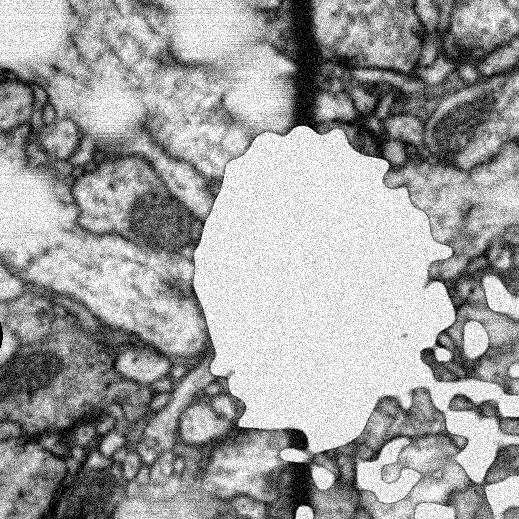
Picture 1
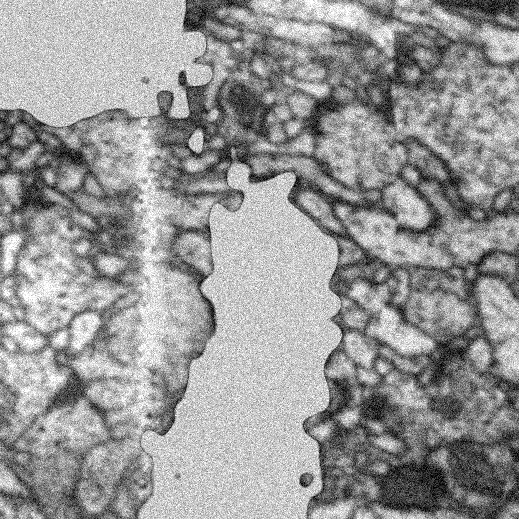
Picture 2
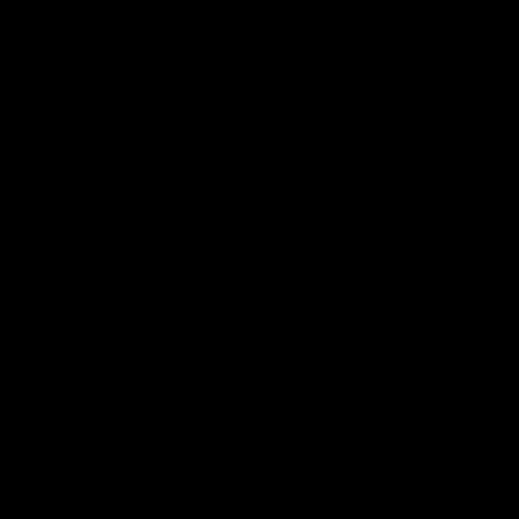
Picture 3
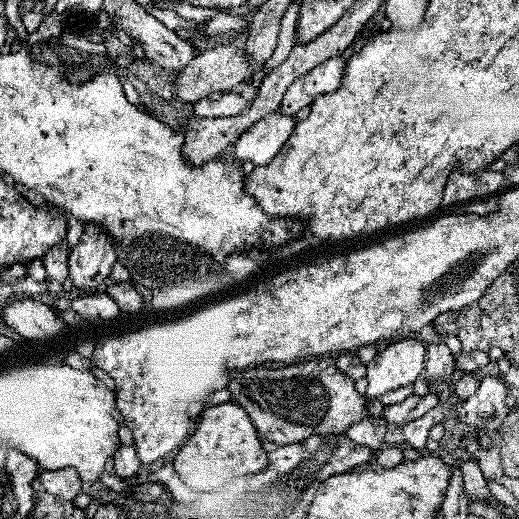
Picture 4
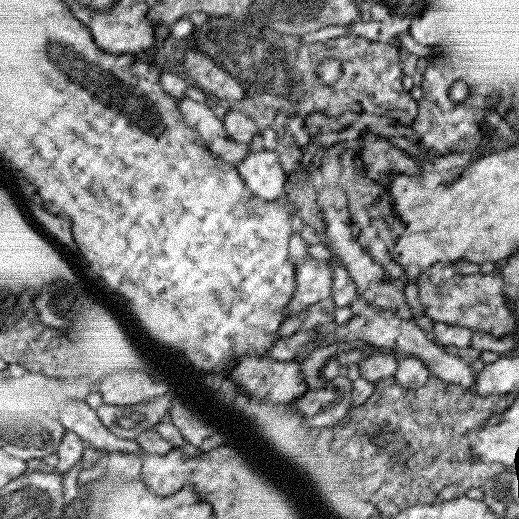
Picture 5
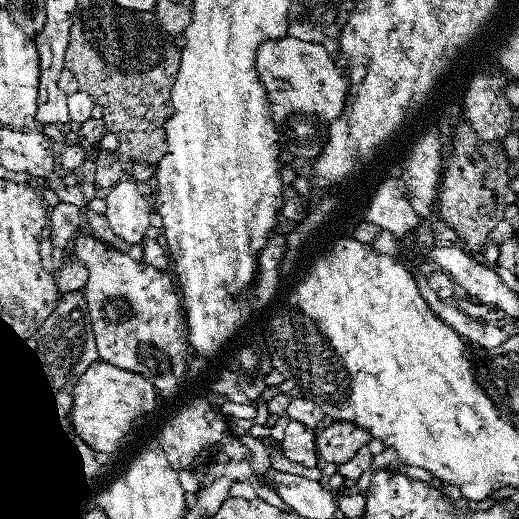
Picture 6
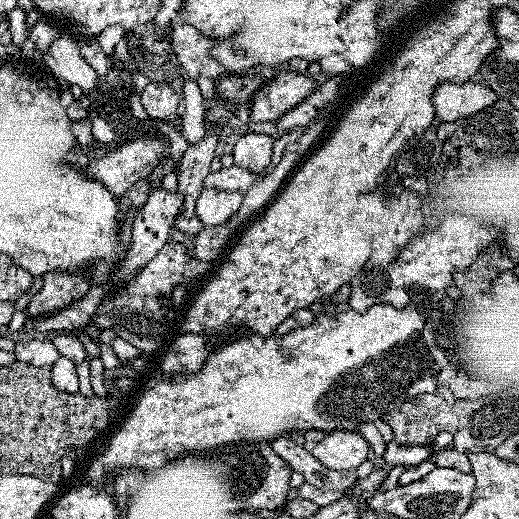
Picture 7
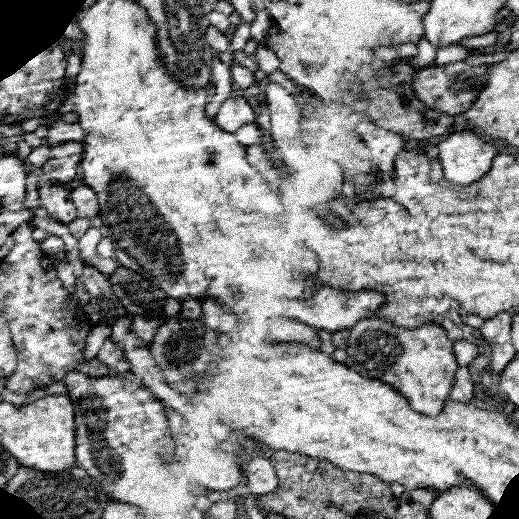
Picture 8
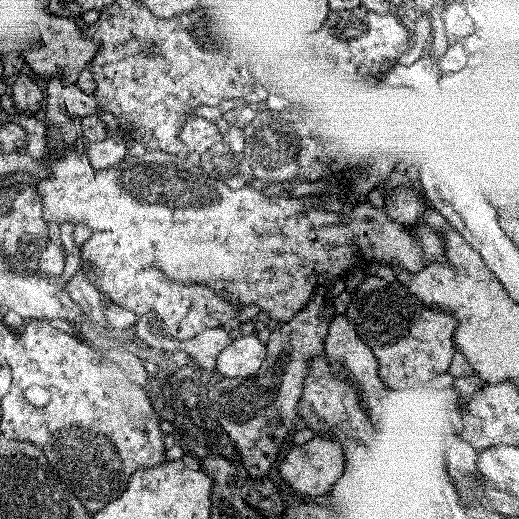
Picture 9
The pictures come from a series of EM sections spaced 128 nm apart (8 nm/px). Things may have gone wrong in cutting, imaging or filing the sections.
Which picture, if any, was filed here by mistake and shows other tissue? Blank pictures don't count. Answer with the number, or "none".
2

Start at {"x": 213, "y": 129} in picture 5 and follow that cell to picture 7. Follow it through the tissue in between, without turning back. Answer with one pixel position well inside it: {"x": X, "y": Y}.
{"x": 234, "y": 179}

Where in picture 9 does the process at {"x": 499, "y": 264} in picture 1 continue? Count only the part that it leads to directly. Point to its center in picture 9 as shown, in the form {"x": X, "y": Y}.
{"x": 11, "y": 137}

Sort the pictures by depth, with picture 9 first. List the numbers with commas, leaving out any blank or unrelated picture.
9, 1, 8, 6, 4, 7, 5

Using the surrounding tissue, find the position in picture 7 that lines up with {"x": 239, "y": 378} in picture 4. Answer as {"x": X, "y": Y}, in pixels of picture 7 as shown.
{"x": 173, "y": 457}

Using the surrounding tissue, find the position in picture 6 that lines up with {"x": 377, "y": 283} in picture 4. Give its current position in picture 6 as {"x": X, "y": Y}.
{"x": 212, "y": 204}

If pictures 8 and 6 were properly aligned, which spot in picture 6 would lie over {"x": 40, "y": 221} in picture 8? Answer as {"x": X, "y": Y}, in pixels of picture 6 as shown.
{"x": 267, "y": 443}

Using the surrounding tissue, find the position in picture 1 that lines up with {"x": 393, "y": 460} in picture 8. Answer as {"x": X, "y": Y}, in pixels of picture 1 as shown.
{"x": 83, "y": 290}

